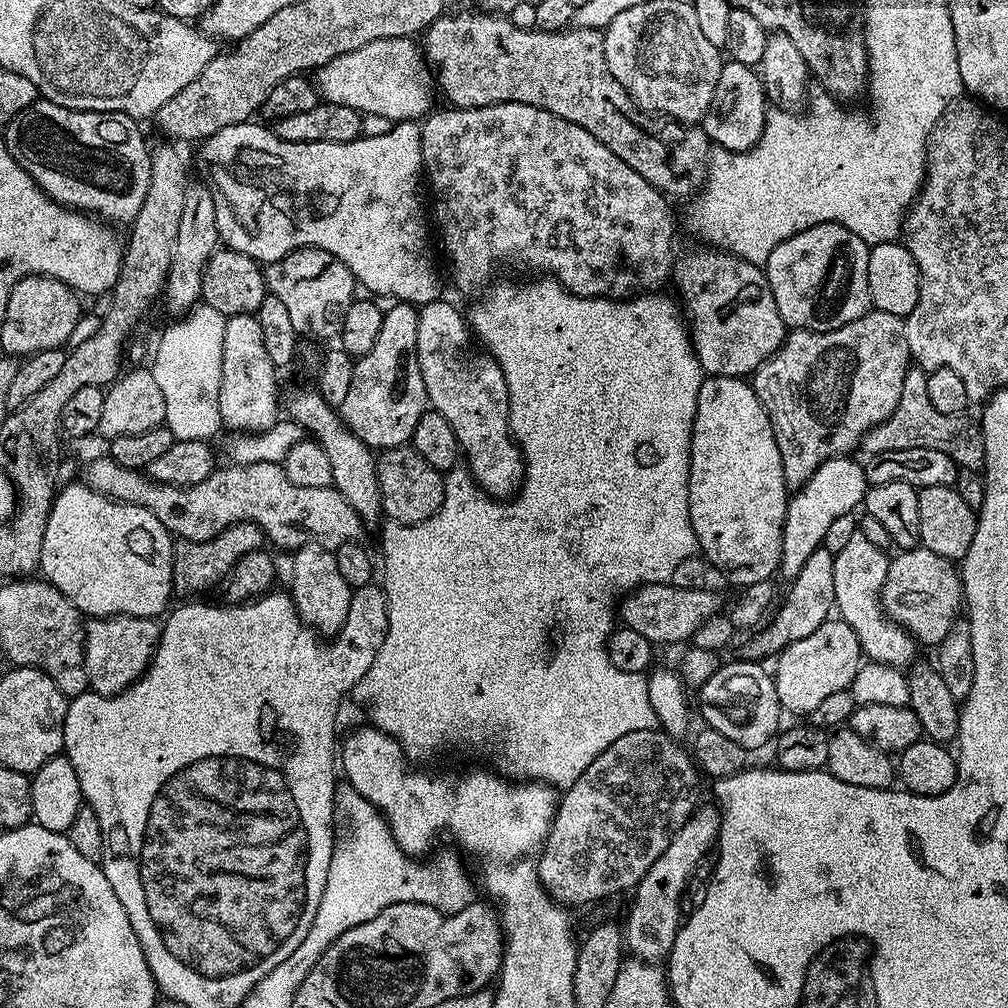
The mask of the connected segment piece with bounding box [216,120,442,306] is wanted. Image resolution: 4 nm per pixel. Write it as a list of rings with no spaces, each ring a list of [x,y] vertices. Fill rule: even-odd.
[[[401,120],[393,123],[392,129],[386,134],[378,134],[377,136],[361,135],[359,140],[351,140],[350,142],[296,142],[294,146],[284,146],[284,150],[286,150],[286,160],[284,160],[284,162],[278,160],[278,158],[276,158],[276,160],[270,160],[270,166],[272,166],[270,170],[276,170],[276,172],[272,172],[272,176],[276,176],[276,178],[272,178],[272,182],[268,182],[268,184],[270,184],[270,186],[280,186],[280,192],[282,192],[282,194],[278,194],[278,196],[280,196],[280,200],[284,200],[284,204],[278,206],[278,208],[274,210],[274,214],[272,214],[272,212],[268,214],[268,210],[266,210],[266,212],[262,212],[262,216],[258,216],[256,212],[252,212],[250,208],[246,208],[246,216],[248,216],[248,218],[244,218],[244,206],[248,206],[248,198],[250,198],[254,192],[260,192],[260,196],[266,196],[266,194],[262,194],[262,192],[266,192],[266,190],[260,188],[260,190],[252,190],[250,194],[244,194],[244,188],[248,188],[248,186],[246,186],[244,182],[234,180],[234,172],[228,172],[230,178],[226,178],[226,180],[228,180],[230,186],[226,186],[226,194],[232,196],[232,198],[230,198],[230,200],[232,200],[230,204],[234,204],[234,190],[236,190],[236,206],[238,206],[238,210],[236,210],[236,232],[240,232],[240,234],[236,234],[236,240],[230,242],[230,232],[232,232],[232,218],[230,218],[230,216],[234,214],[234,210],[232,210],[232,208],[226,208],[226,218],[216,218],[216,221],[218,222],[220,239],[227,247],[232,248],[236,252],[246,254],[250,259],[264,266],[274,263],[275,260],[281,260],[283,256],[289,256],[292,252],[297,252],[299,248],[321,248],[330,254],[334,254],[334,258],[341,260],[341,262],[352,271],[352,276],[356,279],[357,284],[368,287],[372,294],[377,296],[396,296],[403,303],[413,306],[423,306],[441,299],[440,276],[436,273],[436,264],[432,261],[431,250],[428,249],[428,224],[430,228],[430,220],[429,217],[428,220],[424,217],[424,208],[420,205],[420,184],[422,188],[424,163],[422,162],[419,123],[410,120]],[[290,200],[296,202],[294,208],[288,206]]]

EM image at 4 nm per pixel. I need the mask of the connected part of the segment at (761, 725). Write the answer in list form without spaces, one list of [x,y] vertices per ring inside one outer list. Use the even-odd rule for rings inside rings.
[[[730,662],[719,665],[698,690],[703,723],[726,738],[733,739],[749,752],[762,747],[777,735],[782,709],[775,679],[754,662]]]

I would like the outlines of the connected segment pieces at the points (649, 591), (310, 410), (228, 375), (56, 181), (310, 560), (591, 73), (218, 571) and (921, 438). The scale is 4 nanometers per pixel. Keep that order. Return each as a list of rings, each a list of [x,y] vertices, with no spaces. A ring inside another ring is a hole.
[[[670,582],[641,584],[619,601],[618,616],[619,619],[620,616],[624,619],[621,620],[623,627],[638,630],[638,634],[652,641],[653,645],[680,644],[683,640],[685,643],[691,641],[694,630],[698,630],[698,626],[702,626],[706,618],[717,615],[721,611],[719,598],[708,591],[707,587],[682,590]]]
[[[315,387],[296,388],[288,396],[287,419],[293,420],[304,428],[305,433],[326,450],[326,458],[330,458],[330,474],[332,487],[336,488],[354,506],[365,525],[379,525],[384,507],[378,490],[378,474],[376,473],[376,456],[373,449],[368,448],[344,425],[339,411],[331,408]],[[380,520],[380,521],[379,521]]]
[[[255,315],[229,316],[224,321],[222,334],[222,382],[220,383],[220,419],[230,429],[243,433],[261,432],[271,427],[278,419],[276,413],[276,376],[278,370],[270,362],[270,354],[266,354],[266,346],[262,343],[262,326],[258,326]]]
[[[37,98],[26,110],[16,116],[7,117],[8,124],[2,132],[6,142],[6,150],[36,179],[41,190],[56,203],[69,209],[79,209],[79,204],[88,200],[88,192],[97,194],[96,200],[104,207],[104,216],[108,220],[124,220],[130,222],[144,205],[146,190],[150,186],[150,148],[144,145],[144,136],[133,117],[121,112],[83,112],[67,109],[52,101]]]
[[[310,543],[295,549],[293,556],[296,557],[292,560],[290,595],[300,616],[303,617],[305,623],[311,625],[319,633],[335,634],[339,632],[350,614],[354,589],[338,571],[335,551],[331,548],[323,548],[321,544]]]
[[[478,10],[478,12],[460,12],[457,16],[451,16],[451,14],[441,16],[439,20],[435,20],[427,28],[423,33],[422,39],[424,39],[424,48],[422,44],[423,55],[426,57],[427,63],[429,60],[436,67],[436,80],[440,83],[440,88],[444,91],[445,98],[448,99],[445,101],[449,105],[457,108],[481,108],[491,104],[538,106],[558,118],[566,118],[566,122],[574,122],[574,126],[582,126],[586,130],[590,130],[590,134],[594,134],[594,138],[598,138],[598,142],[602,142],[602,146],[614,150],[614,154],[618,154],[618,158],[622,158],[622,162],[632,160],[632,156],[636,156],[636,144],[632,144],[632,140],[636,140],[636,128],[633,119],[629,118],[631,112],[629,108],[624,108],[624,104],[620,104],[620,108],[616,108],[616,104],[612,104],[612,100],[616,100],[616,92],[612,92],[614,74],[610,72],[610,66],[606,62],[604,33],[601,29],[572,26],[563,32],[541,32],[514,26],[514,22],[507,15]]]
[[[251,520],[241,524],[231,524],[220,534],[209,540],[194,541],[177,539],[172,546],[172,586],[177,593],[188,598],[191,592],[204,592],[212,588],[220,579],[227,577],[232,567],[246,554],[257,551],[260,543],[265,543],[264,531]]]
[[[919,366],[909,367],[906,382],[902,382],[902,398],[898,398],[898,406],[894,406],[894,414],[881,424],[865,432],[860,441],[859,451],[864,451],[865,457],[886,454],[890,450],[910,450],[925,448],[926,450],[942,450],[961,469],[983,469],[984,466],[984,436],[980,433],[980,425],[975,419],[967,420],[967,415],[942,414],[942,410],[930,402],[930,394],[926,394],[928,373]]]

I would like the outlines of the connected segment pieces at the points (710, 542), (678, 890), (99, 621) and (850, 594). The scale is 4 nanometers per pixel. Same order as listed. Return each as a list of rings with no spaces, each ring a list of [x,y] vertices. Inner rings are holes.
[[[708,376],[702,382],[698,390],[698,406],[694,414],[692,423],[692,454],[690,456],[690,474],[688,475],[688,501],[690,502],[690,522],[696,535],[696,543],[703,559],[707,561],[713,569],[728,575],[728,580],[732,584],[763,585],[764,580],[768,580],[777,575],[780,564],[780,554],[782,552],[783,524],[786,518],[790,489],[784,483],[782,474],[782,454],[778,454],[776,445],[776,435],[772,429],[772,423],[768,417],[768,411],[758,398],[758,394],[752,389],[751,383],[747,379],[739,376]]]
[[[697,807],[692,817],[682,826],[682,830],[678,830],[678,834],[670,838],[670,846],[662,850],[662,858],[658,858],[658,862],[654,862],[654,866],[646,870],[646,874],[631,893],[632,909],[628,912],[628,925],[625,923],[622,928],[627,951],[635,959],[641,962],[660,962],[671,952],[676,931],[682,923],[680,904],[682,908],[688,879],[692,877],[692,871],[698,866],[702,856],[713,851],[719,834],[719,811],[715,807]]]
[[[98,616],[89,619],[84,625],[84,669],[88,675],[88,686],[91,691],[97,692],[99,696],[117,696],[120,692],[125,692],[127,688],[143,676],[144,671],[148,669],[148,664],[156,652],[156,644],[160,641],[161,625],[151,616]]]
[[[855,532],[850,542],[834,555],[835,611],[858,634],[860,651],[873,664],[888,664],[903,669],[916,656],[918,644],[895,620],[886,615],[882,593],[888,583],[888,561],[885,549],[874,546],[870,538]]]

